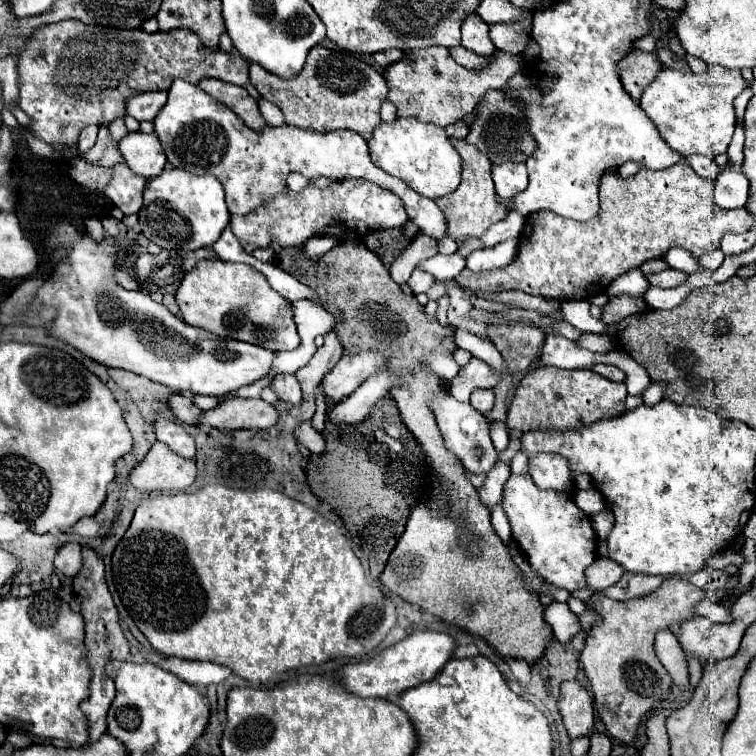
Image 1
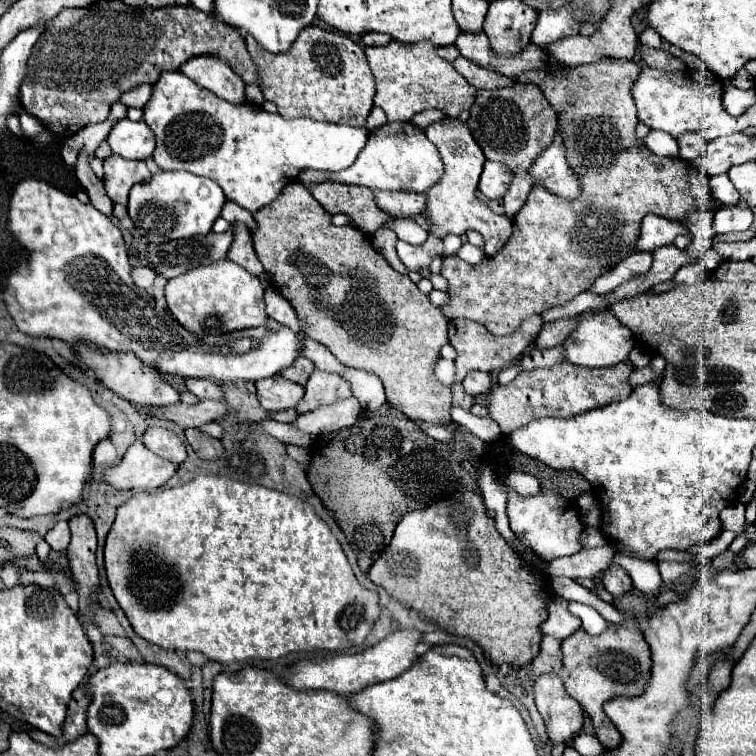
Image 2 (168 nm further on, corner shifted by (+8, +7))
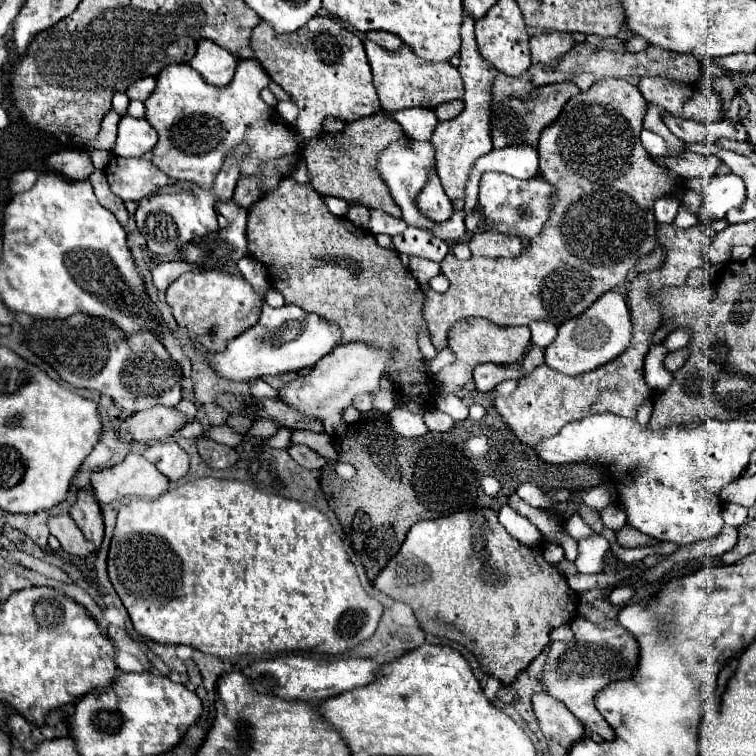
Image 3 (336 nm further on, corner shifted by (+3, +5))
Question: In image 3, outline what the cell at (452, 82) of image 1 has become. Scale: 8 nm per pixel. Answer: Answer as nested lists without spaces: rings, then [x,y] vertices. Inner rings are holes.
[[[368,38],[364,40],[366,46],[366,56],[372,68],[374,76],[374,86],[382,104],[382,110],[386,112],[398,112],[398,110],[408,110],[408,108],[436,108],[444,102],[452,100],[462,100],[464,96],[464,84],[458,68],[454,68],[450,62],[440,62],[440,64],[430,64],[424,62],[416,52],[412,52],[410,46],[402,44],[400,50],[384,50],[378,44],[372,44]]]

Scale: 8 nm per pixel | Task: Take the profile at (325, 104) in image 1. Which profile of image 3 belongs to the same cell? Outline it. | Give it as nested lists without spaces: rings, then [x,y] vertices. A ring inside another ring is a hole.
[[[314,16],[292,36],[276,36],[270,24],[260,22],[252,32],[252,48],[268,76],[282,86],[298,106],[294,128],[302,138],[316,138],[322,132],[322,122],[330,116],[348,124],[380,112],[364,44],[336,20]]]

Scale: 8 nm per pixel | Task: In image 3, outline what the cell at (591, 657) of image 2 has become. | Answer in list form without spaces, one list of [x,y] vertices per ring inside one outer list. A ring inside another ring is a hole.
[[[584,618],[576,620],[576,638],[570,642],[552,642],[548,652],[548,662],[544,668],[544,688],[550,696],[564,702],[574,716],[588,726],[592,732],[600,734],[604,740],[614,740],[614,730],[610,730],[610,724],[602,718],[602,714],[594,706],[596,694],[606,688],[610,682],[628,680],[636,674],[640,646],[636,638],[630,632],[610,632],[600,630],[600,626],[592,622],[584,622]]]

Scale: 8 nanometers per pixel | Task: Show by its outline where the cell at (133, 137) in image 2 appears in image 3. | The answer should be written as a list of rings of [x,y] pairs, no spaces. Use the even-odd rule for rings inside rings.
[[[126,114],[118,124],[118,138],[112,152],[120,158],[140,158],[150,152],[156,142],[158,134],[146,120]]]

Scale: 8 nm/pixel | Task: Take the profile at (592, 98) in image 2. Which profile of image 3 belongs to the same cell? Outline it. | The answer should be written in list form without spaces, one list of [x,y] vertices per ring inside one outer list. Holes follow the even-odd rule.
[[[604,78],[600,82],[594,82],[586,92],[580,92],[576,96],[572,96],[564,110],[560,112],[560,116],[556,118],[554,124],[550,124],[542,136],[540,136],[540,142],[538,142],[538,154],[540,154],[540,176],[544,176],[544,180],[548,184],[554,186],[556,190],[556,202],[552,204],[552,212],[544,224],[544,228],[540,230],[540,234],[536,238],[532,238],[526,248],[522,250],[520,256],[516,258],[476,258],[472,256],[470,260],[458,260],[452,252],[446,254],[446,258],[440,262],[442,266],[442,274],[450,280],[450,288],[446,294],[436,294],[434,290],[428,290],[426,292],[426,320],[430,324],[430,332],[432,332],[432,340],[434,340],[434,346],[436,350],[442,350],[446,348],[446,334],[448,330],[452,328],[454,322],[458,322],[460,318],[470,318],[470,316],[482,316],[486,318],[488,322],[496,324],[496,326],[528,326],[530,322],[534,320],[546,320],[546,322],[554,322],[554,324],[562,324],[578,314],[582,314],[590,304],[594,304],[604,292],[610,292],[614,290],[616,286],[620,286],[622,282],[628,280],[628,272],[632,272],[634,264],[638,262],[640,256],[652,252],[652,248],[656,246],[656,222],[654,222],[654,202],[662,196],[668,196],[668,194],[680,194],[680,192],[686,192],[686,180],[668,172],[666,168],[662,168],[660,164],[654,162],[654,158],[642,148],[640,144],[640,132],[642,132],[642,120],[644,120],[644,114],[646,114],[646,100],[644,96],[640,94],[640,90],[626,82],[626,80],[620,80],[620,78]]]

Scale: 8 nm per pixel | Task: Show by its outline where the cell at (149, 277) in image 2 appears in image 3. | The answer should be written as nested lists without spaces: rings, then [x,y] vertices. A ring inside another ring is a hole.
[[[162,262],[152,268],[152,282],[158,290],[164,292],[178,276],[182,276],[188,270],[196,270],[196,268],[192,268],[192,264],[184,264],[184,262]]]

